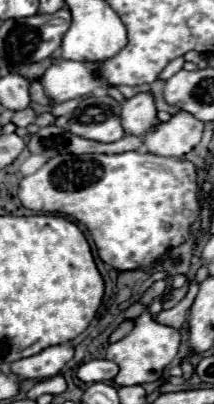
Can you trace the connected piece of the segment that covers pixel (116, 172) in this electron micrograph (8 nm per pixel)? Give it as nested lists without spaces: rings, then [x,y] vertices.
[[[127,151],[117,155],[59,155],[49,159],[39,171],[21,179],[17,189],[23,207],[33,211],[63,213],[83,223],[97,247],[101,261],[117,271],[133,271],[153,265],[169,247],[177,247],[189,237],[189,225],[197,219],[197,175],[193,163],[175,157]]]

